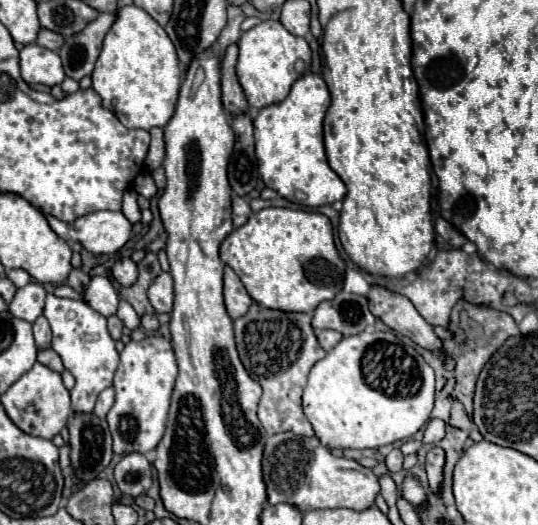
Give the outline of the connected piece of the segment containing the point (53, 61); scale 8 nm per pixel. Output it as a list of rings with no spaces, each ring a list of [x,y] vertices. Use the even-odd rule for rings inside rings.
[[[37,43],[25,45],[21,49],[21,77],[29,85],[61,85],[65,79],[61,57],[55,51],[39,47]]]

